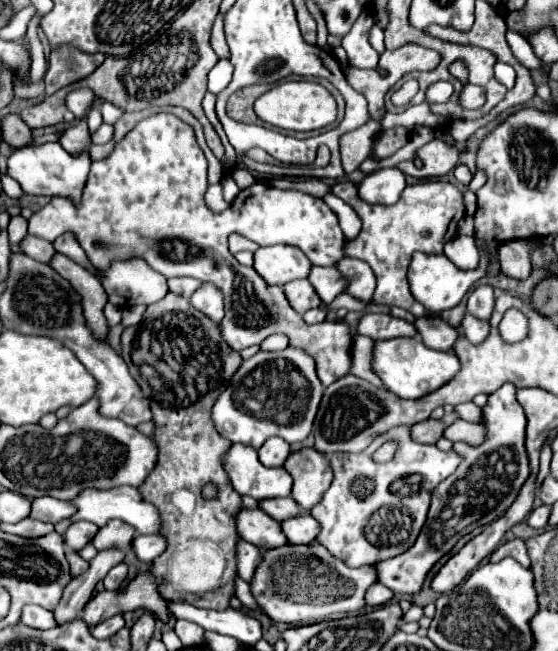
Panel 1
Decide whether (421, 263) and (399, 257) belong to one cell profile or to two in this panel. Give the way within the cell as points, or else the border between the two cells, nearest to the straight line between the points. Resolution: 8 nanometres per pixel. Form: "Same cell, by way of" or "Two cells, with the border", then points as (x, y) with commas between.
Two cells, with the border (428, 314), (424, 306), (417, 300), (414, 300), (410, 292), (407, 271), (412, 261), (412, 256), (416, 252), (425, 252), (426, 254), (443, 253)

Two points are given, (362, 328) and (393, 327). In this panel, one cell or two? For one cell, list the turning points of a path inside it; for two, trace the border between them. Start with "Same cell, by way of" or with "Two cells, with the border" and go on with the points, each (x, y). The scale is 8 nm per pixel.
Same cell, by way of (379, 336)

